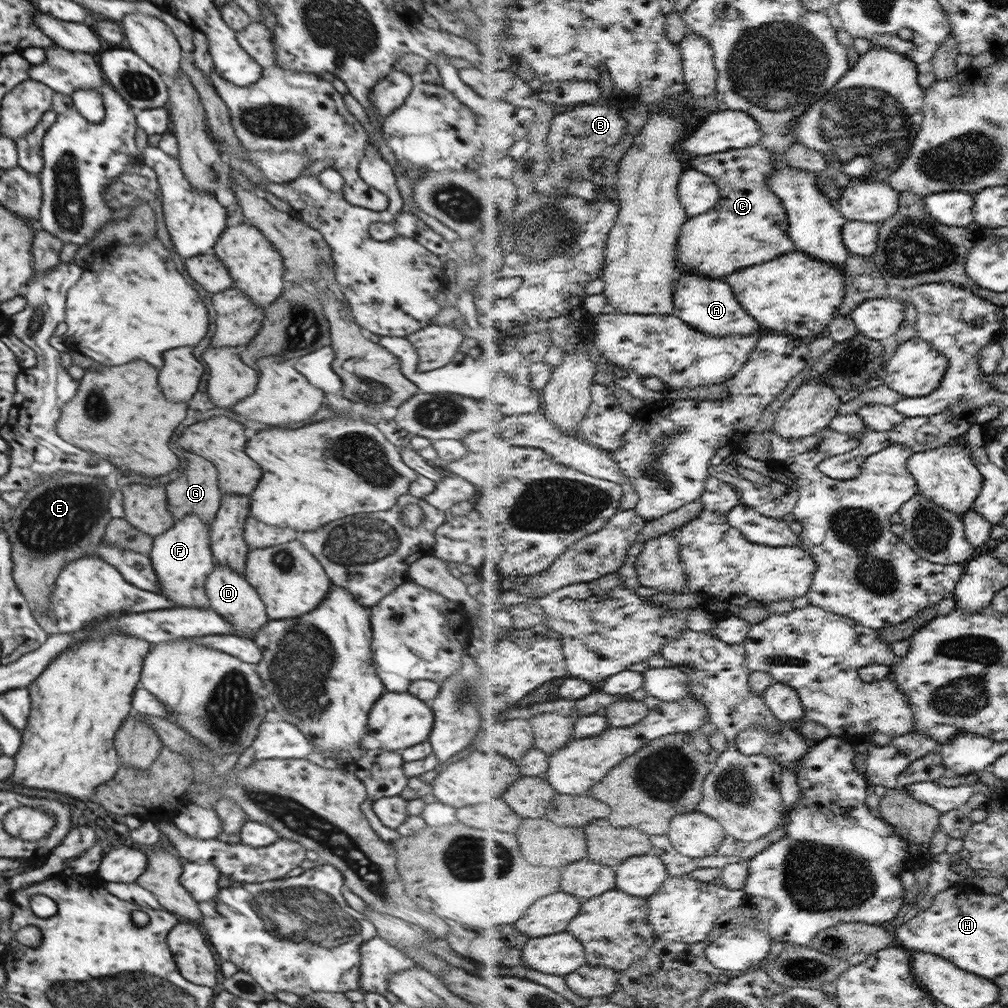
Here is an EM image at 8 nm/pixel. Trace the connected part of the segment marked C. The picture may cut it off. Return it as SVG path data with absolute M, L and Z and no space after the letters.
M757 145L725 152L699 155L691 160L691 167L707 173L715 180L722 193L719 202L709 211L696 217L689 217L683 227L678 244L677 270L694 272L709 278L723 278L739 268L769 262L781 254L797 250L790 235L790 220L782 198L767 184L769 174L774 174L774 154L768 148Z

